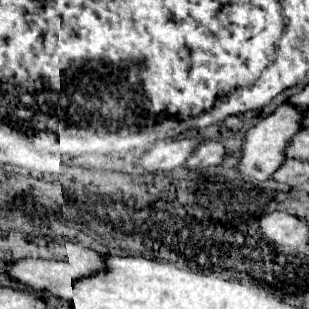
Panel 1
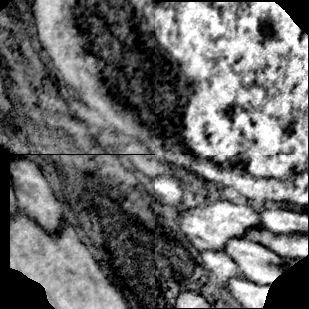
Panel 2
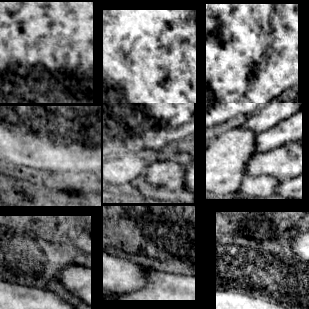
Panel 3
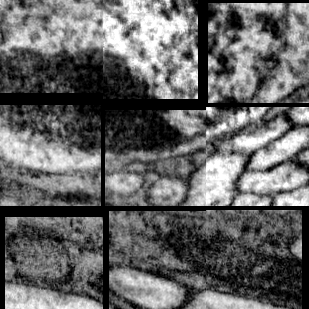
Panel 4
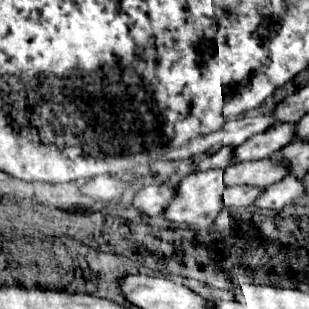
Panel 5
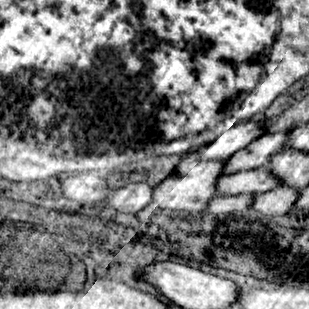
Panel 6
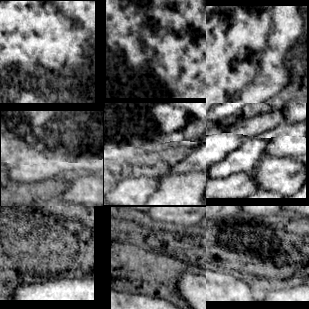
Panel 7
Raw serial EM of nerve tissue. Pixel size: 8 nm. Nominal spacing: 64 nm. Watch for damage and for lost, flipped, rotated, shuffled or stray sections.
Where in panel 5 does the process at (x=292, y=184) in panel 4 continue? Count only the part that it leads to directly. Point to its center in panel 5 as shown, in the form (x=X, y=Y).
(x=262, y=174)

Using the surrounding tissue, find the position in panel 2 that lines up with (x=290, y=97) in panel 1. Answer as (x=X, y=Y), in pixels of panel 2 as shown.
(x=284, y=213)

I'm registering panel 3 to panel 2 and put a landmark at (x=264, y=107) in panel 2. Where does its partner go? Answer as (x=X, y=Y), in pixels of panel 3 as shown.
(x=189, y=52)

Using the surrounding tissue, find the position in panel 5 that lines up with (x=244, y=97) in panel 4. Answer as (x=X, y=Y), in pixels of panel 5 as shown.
(x=241, y=85)

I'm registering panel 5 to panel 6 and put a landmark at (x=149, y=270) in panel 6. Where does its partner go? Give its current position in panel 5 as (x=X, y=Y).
(x=143, y=287)

